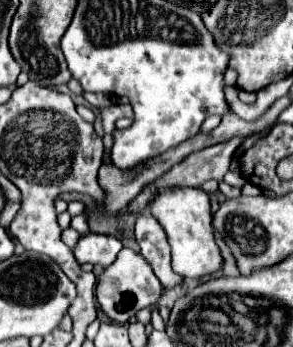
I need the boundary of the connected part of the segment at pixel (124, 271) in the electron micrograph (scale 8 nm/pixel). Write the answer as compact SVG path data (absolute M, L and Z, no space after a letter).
M123 249L117 259L113 261L113 265L105 267L103 273L99 275L97 279L97 289L95 289L95 297L97 297L97 303L101 307L101 311L115 323L129 323L129 319L143 307L149 307L149 305L155 305L161 297L161 283L159 279L155 277L155 273L151 271L149 263L137 255L135 251L131 249Z

